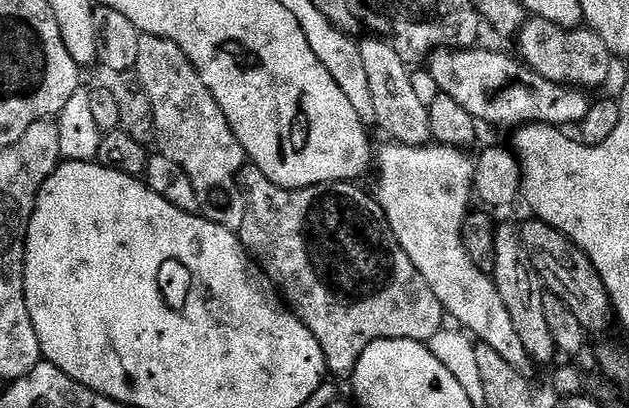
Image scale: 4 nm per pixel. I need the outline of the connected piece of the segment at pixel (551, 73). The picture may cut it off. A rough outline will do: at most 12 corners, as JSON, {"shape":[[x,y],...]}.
{"shape":[[530,16],[521,61],[544,80],[594,92],[612,55],[595,30]]}

